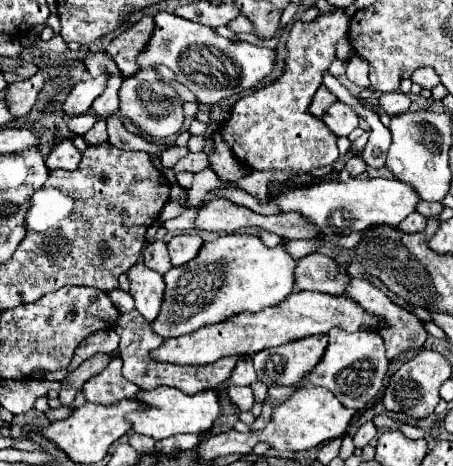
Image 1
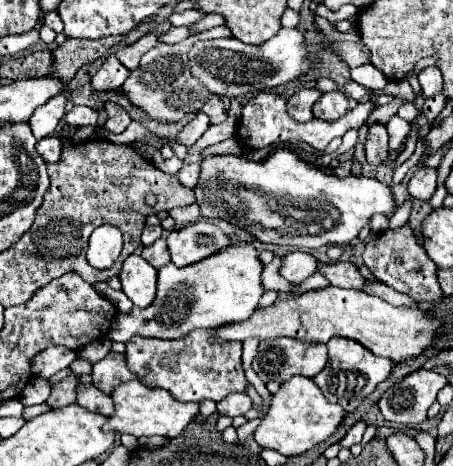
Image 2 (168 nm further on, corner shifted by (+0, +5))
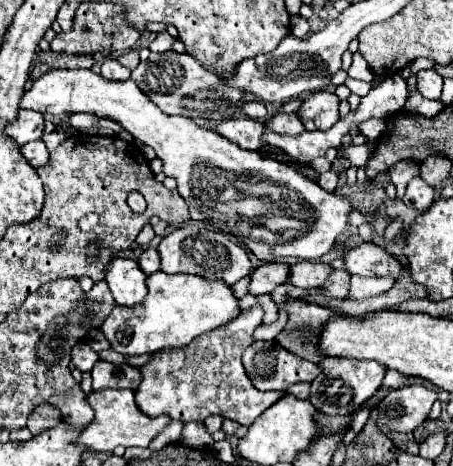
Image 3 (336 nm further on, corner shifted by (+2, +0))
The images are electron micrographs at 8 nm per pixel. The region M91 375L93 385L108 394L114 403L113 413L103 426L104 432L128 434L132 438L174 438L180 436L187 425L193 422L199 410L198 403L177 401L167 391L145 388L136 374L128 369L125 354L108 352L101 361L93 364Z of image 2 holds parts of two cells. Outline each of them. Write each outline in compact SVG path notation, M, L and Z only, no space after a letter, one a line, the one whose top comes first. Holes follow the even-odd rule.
M108 352L101 361L93 364L91 375L93 385L108 396L118 385L137 378L128 369L125 354L113 352Z
M138 378L118 385L109 397L112 398L114 409L107 418L103 431L128 434L132 435L132 438L178 437L187 428L187 425L193 422L193 417L199 410L198 403L177 401L167 391L145 388Z

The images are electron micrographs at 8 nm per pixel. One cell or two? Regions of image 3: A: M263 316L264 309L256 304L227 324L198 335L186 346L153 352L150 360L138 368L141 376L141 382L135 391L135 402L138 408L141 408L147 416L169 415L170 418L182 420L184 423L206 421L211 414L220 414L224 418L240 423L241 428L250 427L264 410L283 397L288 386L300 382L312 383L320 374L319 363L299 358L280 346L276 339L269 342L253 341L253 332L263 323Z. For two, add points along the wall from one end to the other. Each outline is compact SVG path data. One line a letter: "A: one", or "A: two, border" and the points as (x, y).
A: two, border (253, 343), (241, 355), (245, 374), (257, 389), (277, 390), (282, 393)

